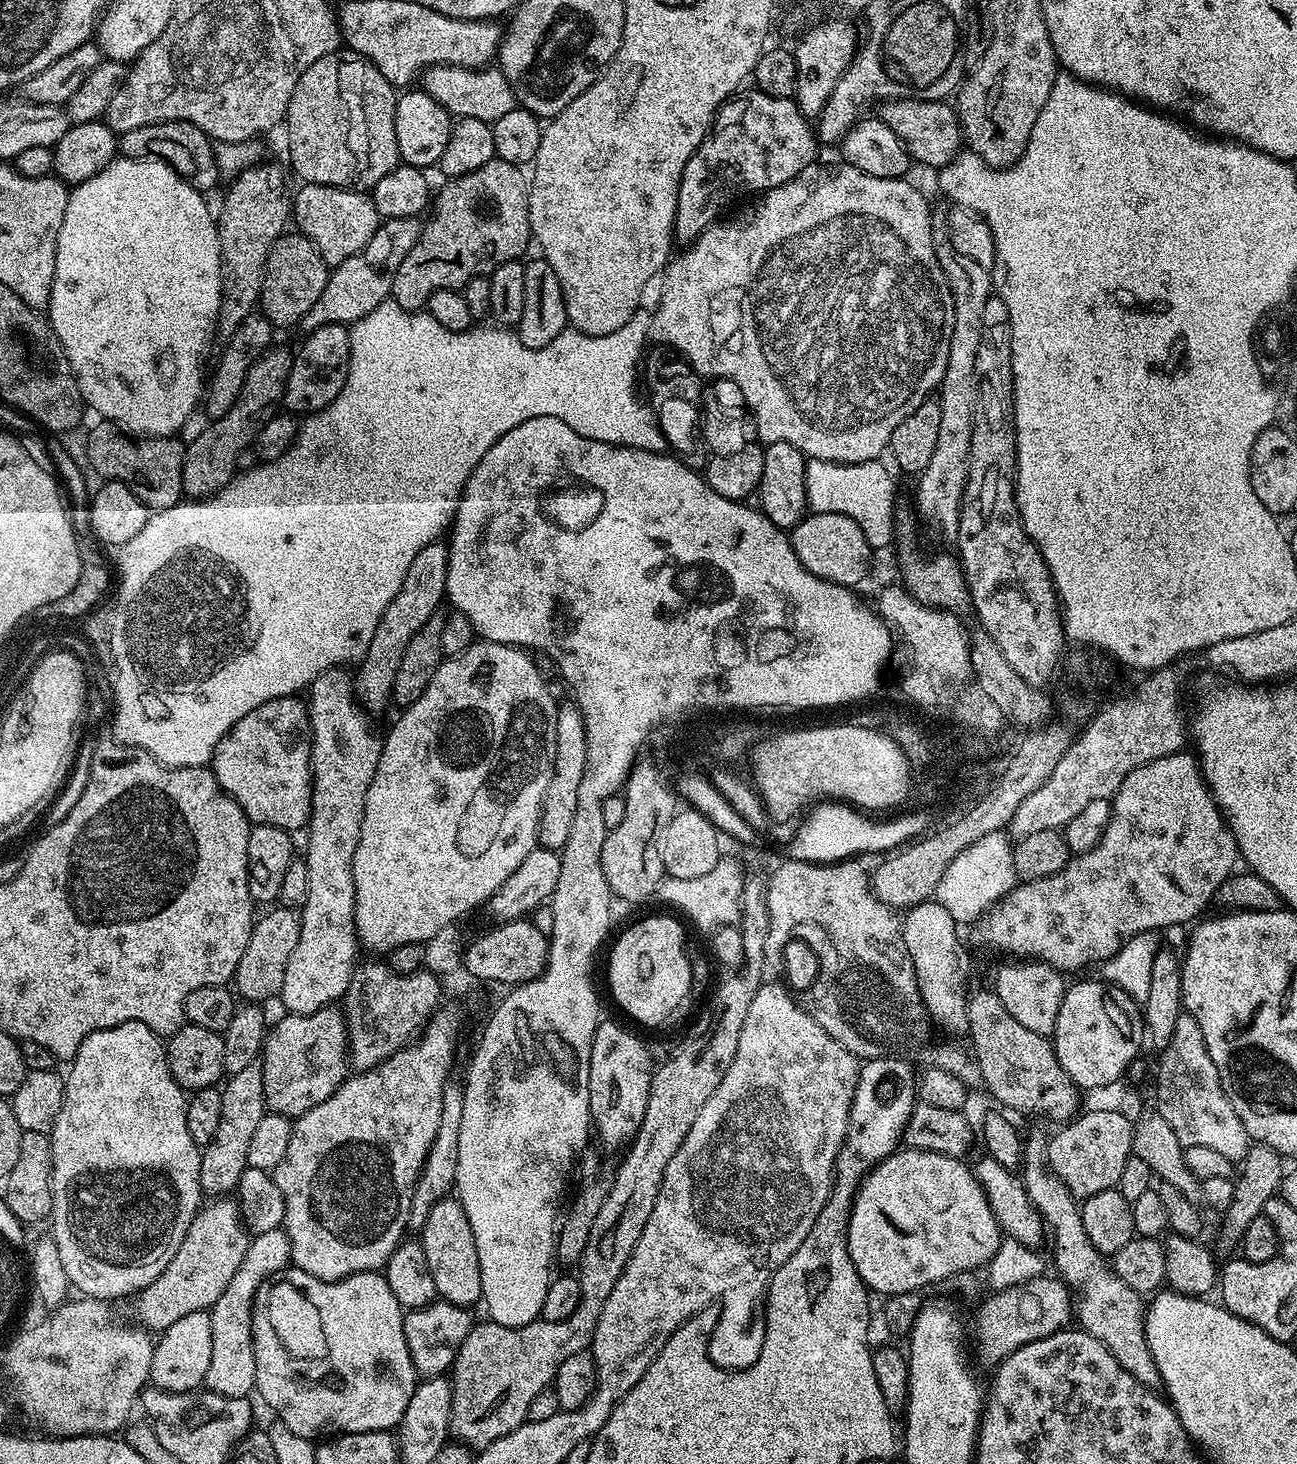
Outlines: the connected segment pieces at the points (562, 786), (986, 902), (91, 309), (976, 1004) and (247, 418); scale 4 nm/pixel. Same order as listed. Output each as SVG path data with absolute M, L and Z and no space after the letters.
M575 702L561 703L556 710L556 757L554 774L542 802L542 814L538 822L536 839L539 847L553 850L563 849L570 838L570 826L574 823L574 810L578 810L578 786L586 770L586 730L580 707Z
M1003 831L991 832L985 837L978 838L976 842L970 846L966 846L966 850L962 850L962 854L958 854L958 858L954 858L954 862L950 862L950 866L946 866L946 874L942 874L942 882L938 882L936 887L935 899L939 900L942 906L946 906L950 918L954 918L957 925L965 926L971 922L979 921L980 917L1004 897L1007 892L1011 892L1018 883L1018 877L1014 870L1014 858L1012 857L1012 844L1009 837Z
M112 160L94 178L75 185L68 193L66 214L58 230L56 261L54 262L54 282L52 296L48 299L47 319L52 325L58 342L64 348L66 358L72 367L84 403L105 421L139 438L142 436L176 436L179 428L198 408L206 392L206 368L204 355L212 335L217 335L220 319L220 305L224 291L220 285L220 234L214 212L208 209L205 193L190 186L175 170L161 160Z
M980 988L977 992L974 990L968 992L968 1031L966 1036L967 1039L972 1039L973 1049L971 1048L971 1051L980 1068L983 1087L988 1087L989 1094L998 1103L1005 1104L1005 1106L1000 1106L1005 1109L1013 1108L1016 1112L1025 1112L1028 1116L1049 1116L1052 1120L1060 1120L1056 1122L1067 1122L1077 1115L1076 1103L1077 1106L1081 1103L1081 1093L1072 1083L1072 1079L1062 1070L1062 1066L1058 1066L1051 1039L1034 1034L1034 1030L1026 1030L1026 1026L1022 1026L1022 1022L1010 1018L1010 1010L1006 1010L1006 1006L1002 1006L996 991L988 989L987 992L986 989Z
M269 347L264 355L259 356L250 366L246 374L246 382L242 382L242 390L238 390L238 398L234 398L234 406L221 420L211 421L192 441L187 441L182 462L182 486L184 496L202 500L215 496L222 491L232 477L237 475L235 463L242 450L253 447L256 436L262 430L267 408L279 405L284 398L286 378L292 369L293 353L284 348Z

